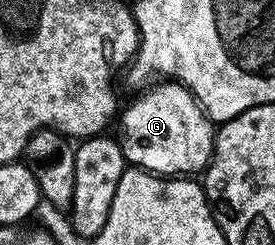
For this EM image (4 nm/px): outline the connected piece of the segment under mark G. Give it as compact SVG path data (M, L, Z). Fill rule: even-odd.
M175 82L156 83L148 86L153 86L153 88L145 87L143 89L145 92L124 112L122 147L124 149L125 161L129 165L145 168L147 172L158 176L184 178L189 174L203 173L212 160L212 147L216 141L213 121L208 119L203 108L200 107L200 101L183 84Z

